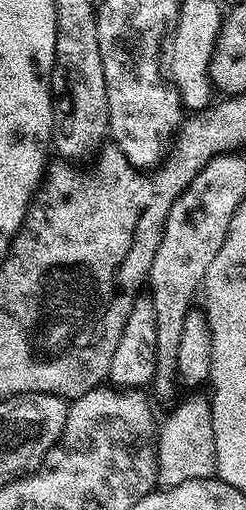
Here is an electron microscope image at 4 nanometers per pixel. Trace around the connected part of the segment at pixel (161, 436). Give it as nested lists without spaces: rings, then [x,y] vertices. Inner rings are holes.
[[[206,394],[191,395],[157,431],[157,479],[164,488],[181,481],[210,479],[216,474],[211,400]]]

